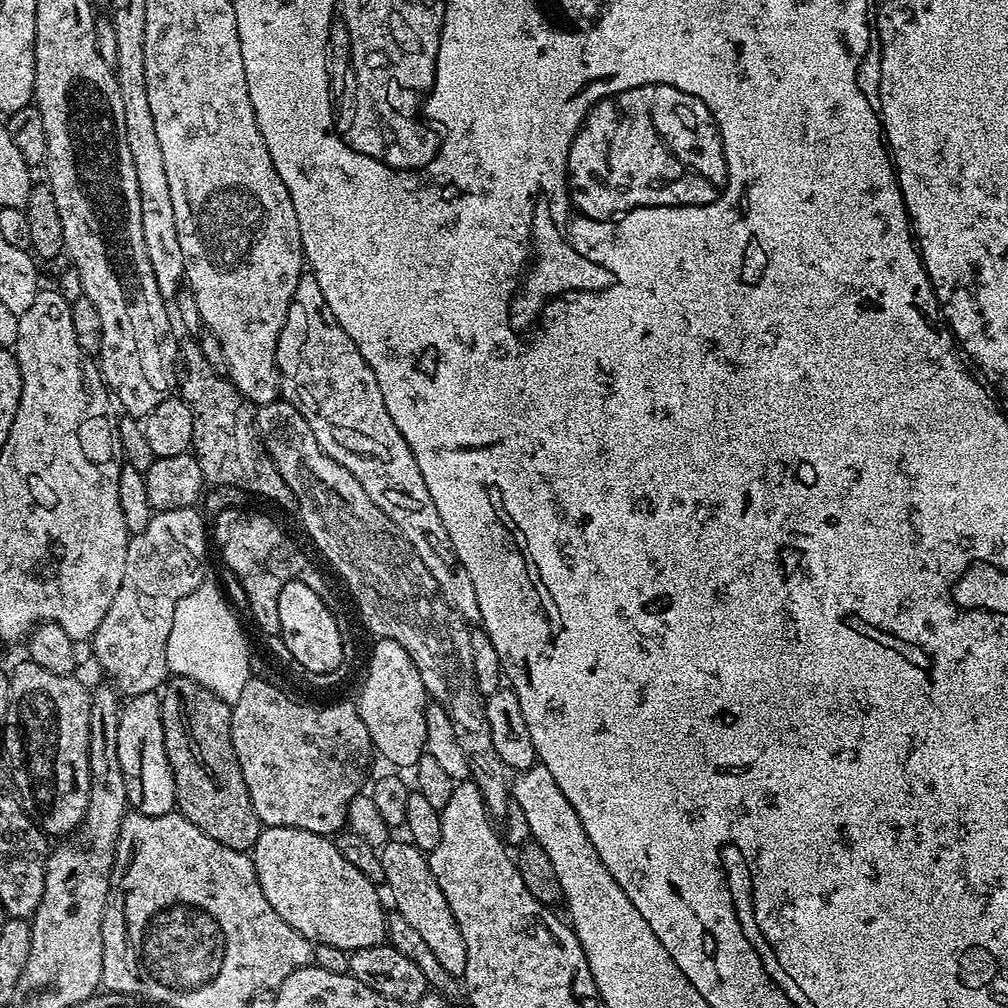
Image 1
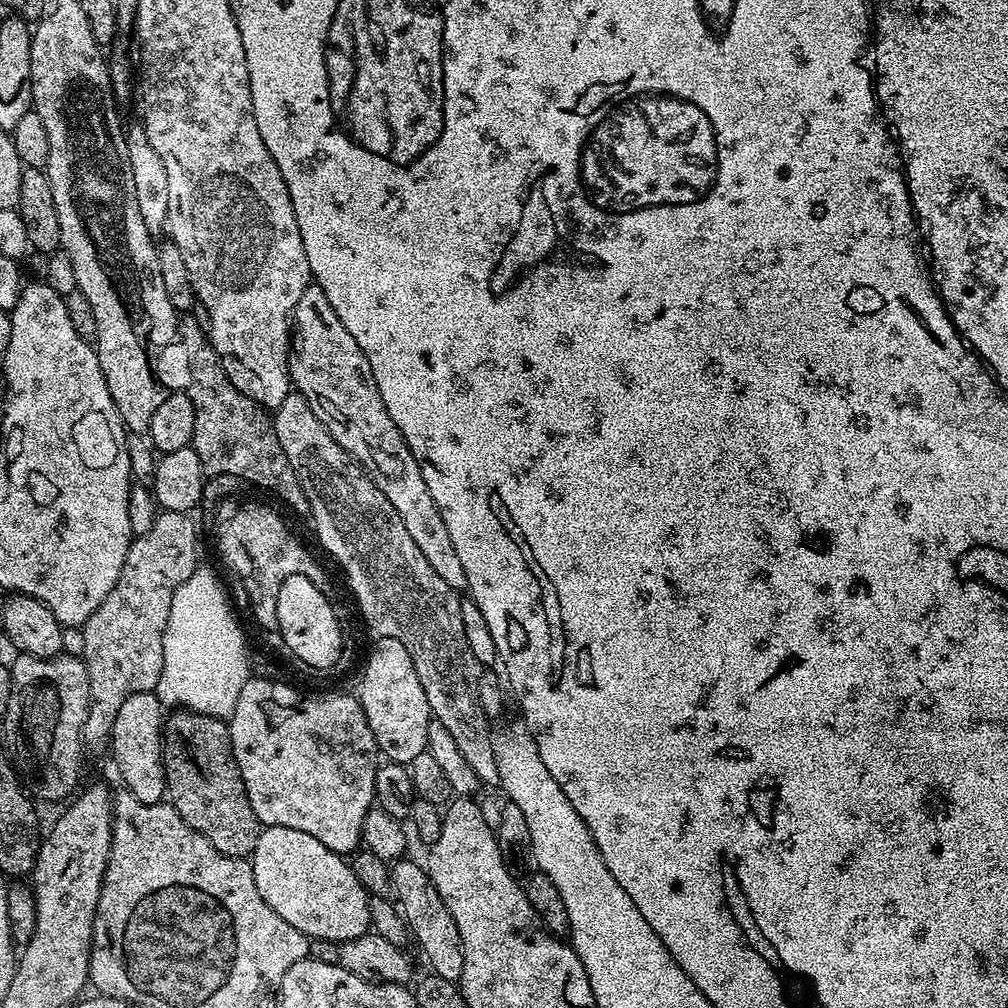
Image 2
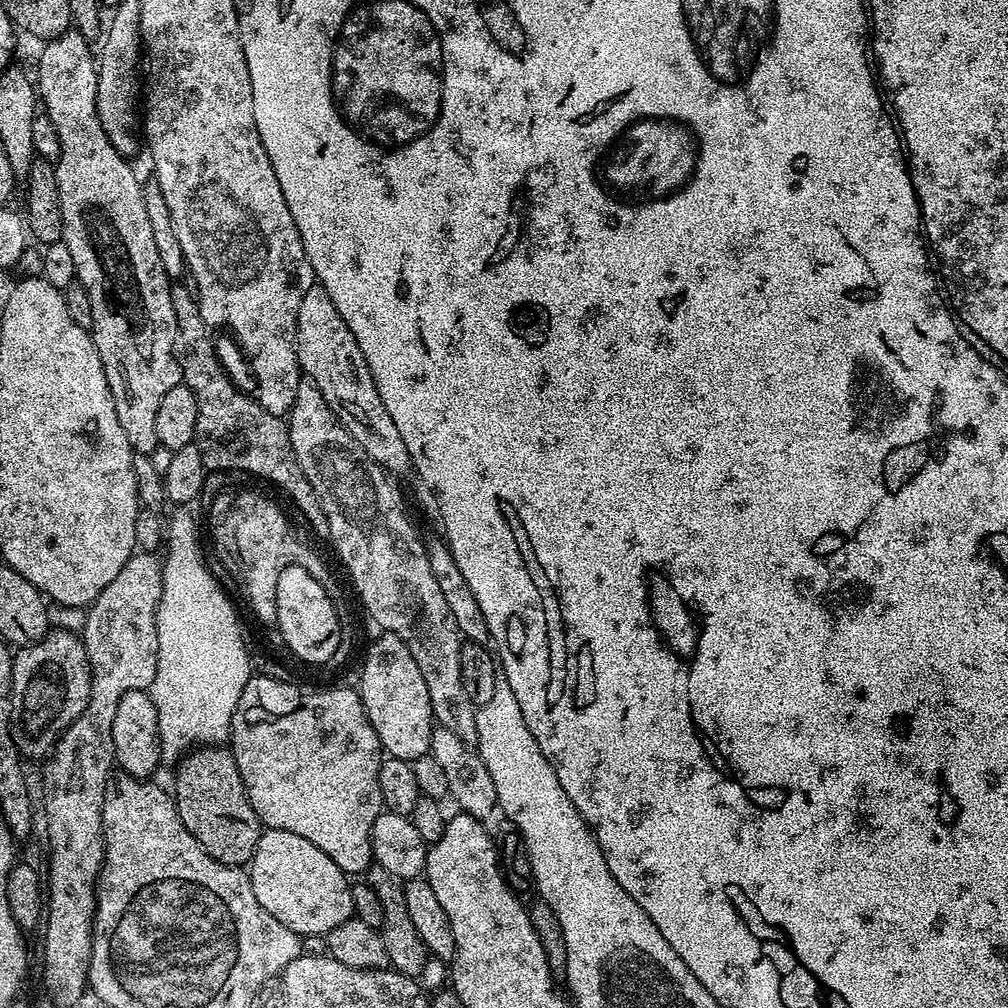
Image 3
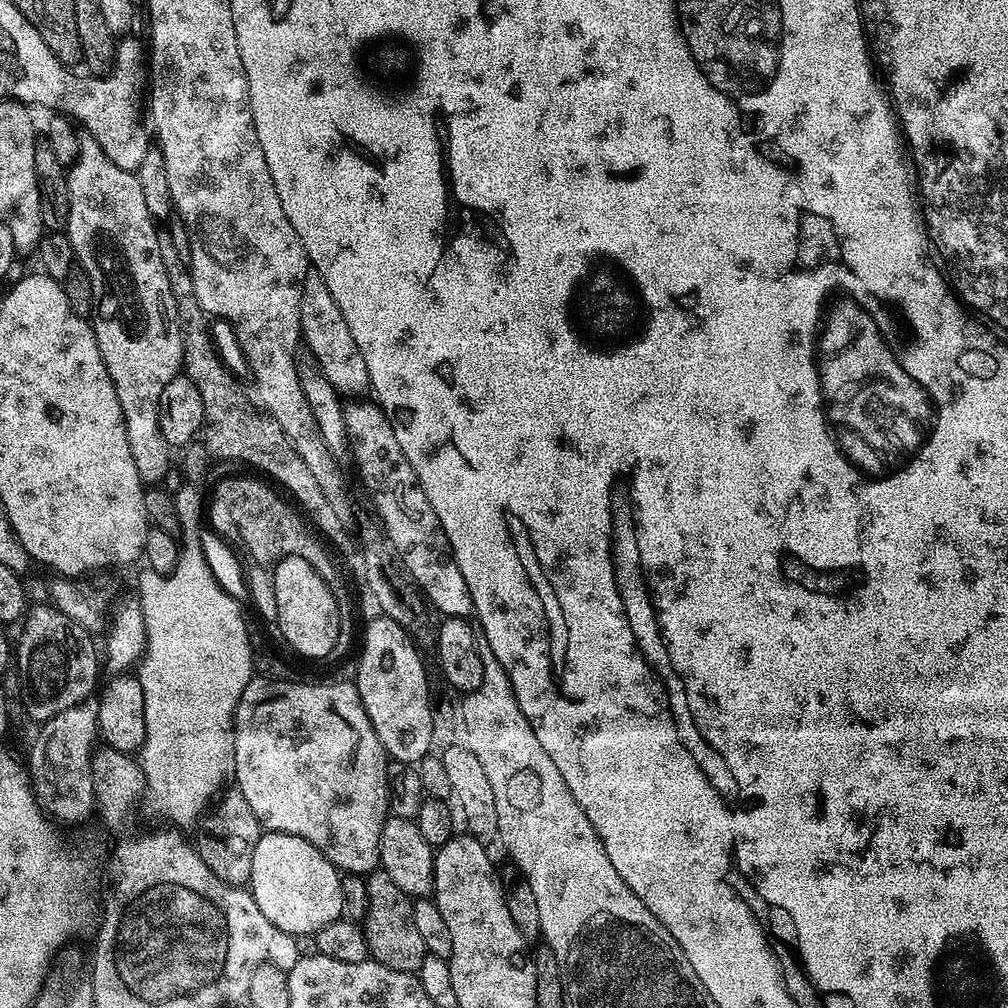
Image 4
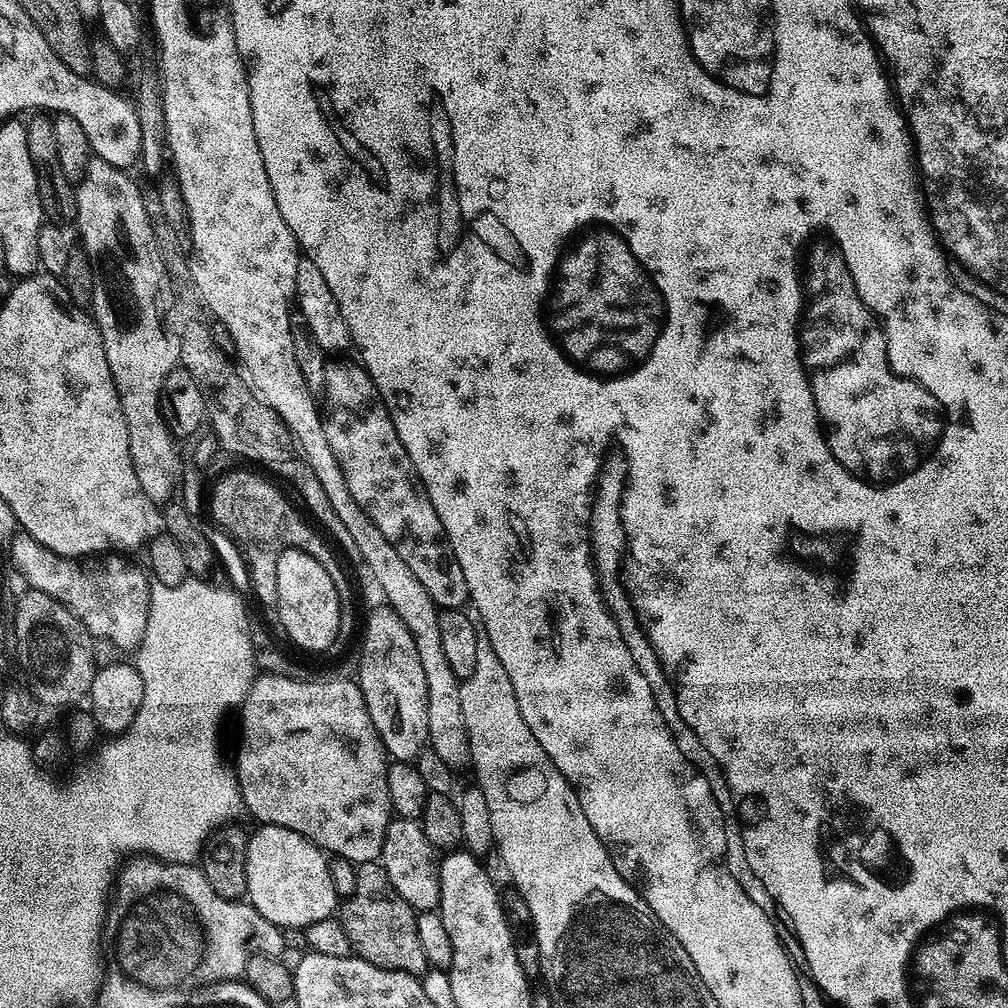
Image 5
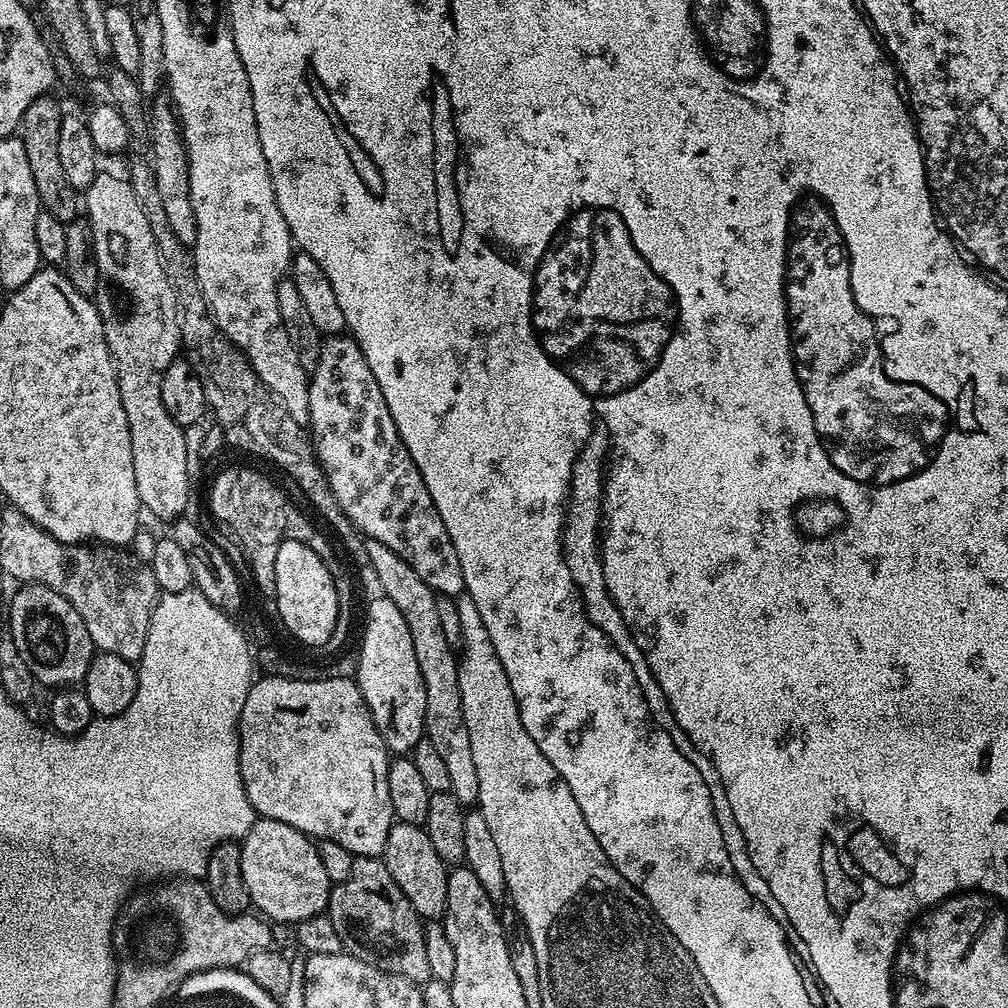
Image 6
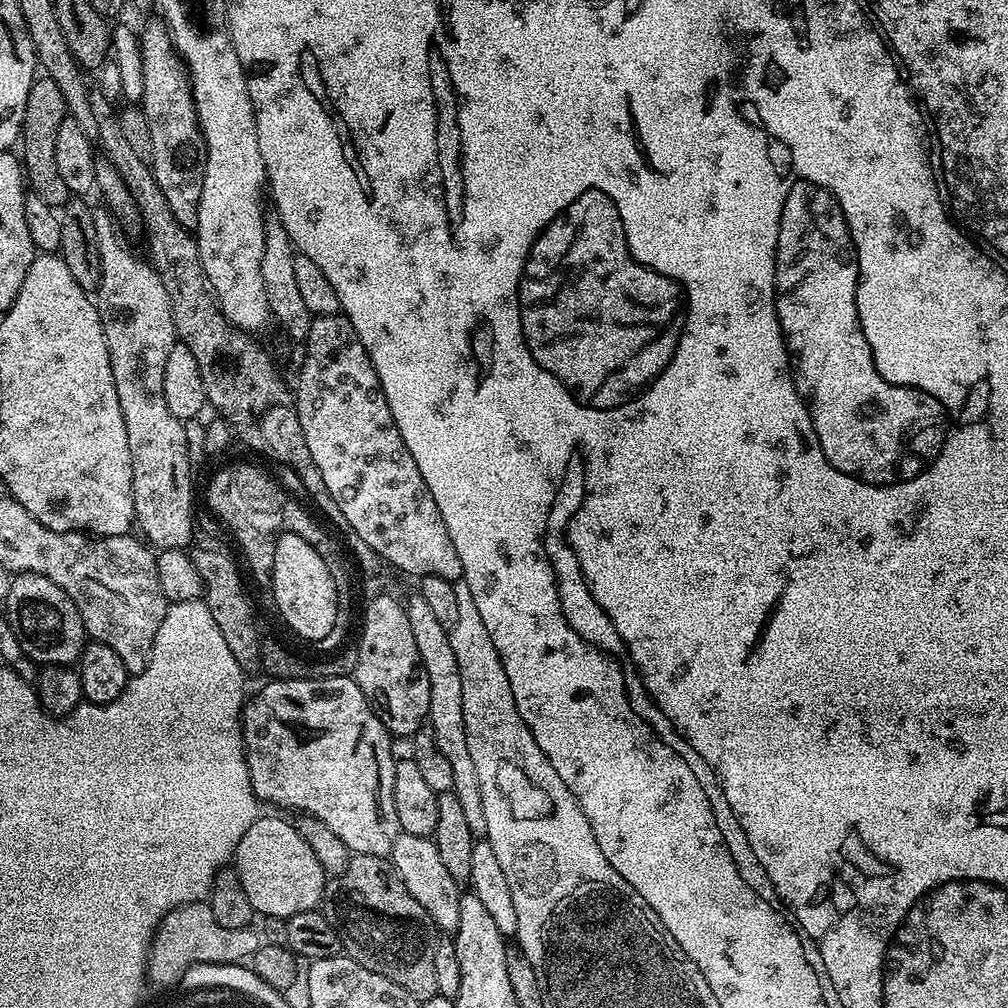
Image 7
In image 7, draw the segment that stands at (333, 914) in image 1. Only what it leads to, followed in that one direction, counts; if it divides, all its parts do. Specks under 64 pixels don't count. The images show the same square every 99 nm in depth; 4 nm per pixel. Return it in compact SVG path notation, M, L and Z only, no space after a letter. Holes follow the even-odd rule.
M261 815L242 834L242 842L238 842L236 855L234 857L234 867L238 878L242 882L242 890L246 890L246 898L250 898L253 909L264 916L271 918L287 918L299 912L313 911L324 899L324 885L326 874L314 858L314 850L306 846L306 838L298 834L295 823L287 824L284 820L279 820L276 816Z

